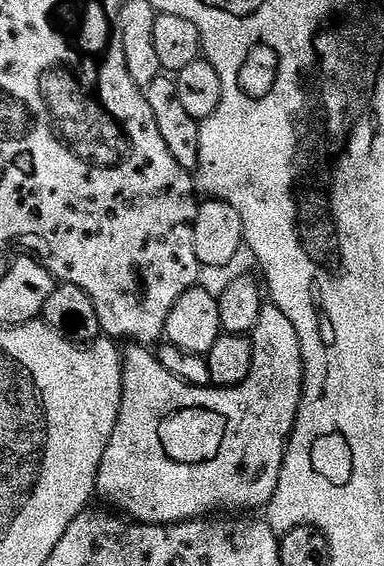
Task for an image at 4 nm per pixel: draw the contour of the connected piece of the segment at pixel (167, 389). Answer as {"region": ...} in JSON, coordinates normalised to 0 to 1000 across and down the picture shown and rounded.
{"region":[[[708,535],[682,537],[674,549],[674,571],[654,590],[659,604],[659,633],[654,634],[654,663],[633,670],[633,677],[594,684],[547,684],[544,680],[492,680],[477,670],[445,663],[424,641],[414,641],[406,622],[391,620],[380,611],[354,606],[339,608],[323,618],[315,634],[315,717],[310,740],[299,747],[299,761],[289,761],[289,776],[279,783],[279,797],[268,797],[268,811],[258,818],[253,834],[255,880],[307,892],[318,908],[333,910],[349,922],[372,928],[456,928],[464,920],[497,920],[531,915],[552,899],[669,899],[698,894],[716,875],[716,860],[727,860],[732,827],[742,809],[742,792],[753,786],[753,770],[763,767],[768,740],[784,710],[784,678],[794,673],[794,650],[784,633],[784,608],[768,576],[727,542]]]}

